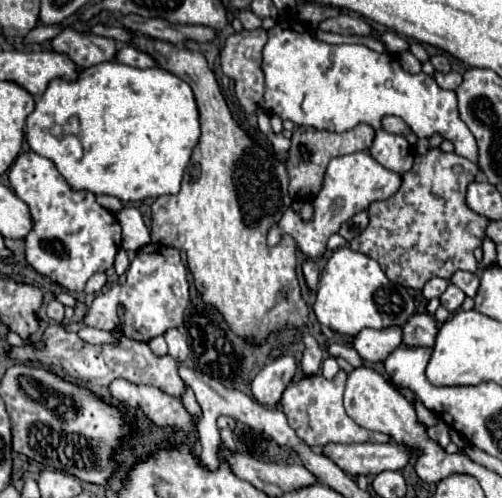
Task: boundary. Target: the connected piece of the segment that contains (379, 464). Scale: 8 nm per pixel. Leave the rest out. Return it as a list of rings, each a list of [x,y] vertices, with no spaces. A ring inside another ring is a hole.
[[[396,442],[388,444],[326,444],[324,456],[340,466],[350,476],[376,476],[382,470],[400,470],[406,466],[412,452]]]

